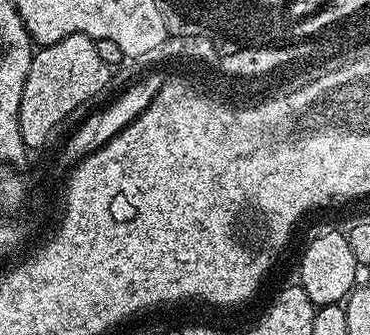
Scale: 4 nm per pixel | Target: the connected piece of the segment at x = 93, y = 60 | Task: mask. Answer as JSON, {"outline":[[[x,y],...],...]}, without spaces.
{"outline":[[[73,34],[51,46],[42,46],[33,51],[34,59],[31,62],[28,78],[24,83],[24,92],[20,103],[20,135],[26,147],[42,146],[50,138],[50,133],[69,116],[73,110],[78,110],[89,98],[94,98],[106,86],[112,74],[111,67],[100,60],[100,52],[96,52],[95,39],[87,34]]]}

